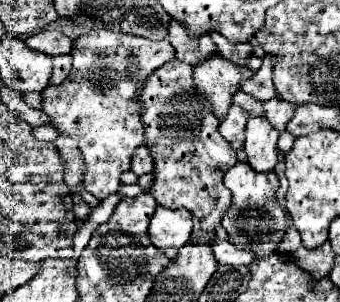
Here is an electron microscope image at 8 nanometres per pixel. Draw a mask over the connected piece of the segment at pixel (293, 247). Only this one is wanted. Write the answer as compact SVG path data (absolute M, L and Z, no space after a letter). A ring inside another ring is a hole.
M293 224L290 225L286 235L281 242L281 252L287 254L293 254L301 245L300 233L294 227Z

